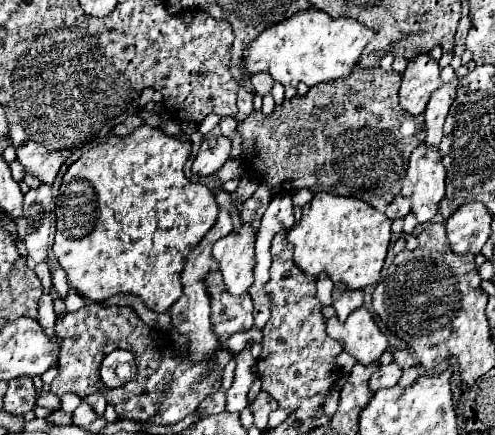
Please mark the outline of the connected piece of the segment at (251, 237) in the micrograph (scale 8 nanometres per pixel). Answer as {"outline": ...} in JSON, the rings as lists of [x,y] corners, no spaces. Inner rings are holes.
{"outline":[[[243,224],[239,232],[231,232],[213,244],[211,256],[219,264],[219,272],[225,278],[229,294],[247,294],[253,284],[255,266],[255,234],[249,224]]]}

